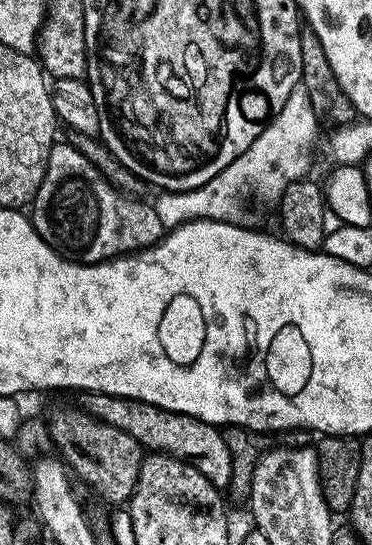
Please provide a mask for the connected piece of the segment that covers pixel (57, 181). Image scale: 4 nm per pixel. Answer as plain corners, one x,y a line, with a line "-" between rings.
55,143
50,148
46,174
32,202
33,209
32,220
44,243
51,245
69,261
83,261
86,265
94,265
98,261
108,261
112,257
128,253
137,253
140,249
147,249
149,245
157,245
164,236
162,224
153,204
113,189
99,175
96,167
92,167
92,163
88,163
88,159
80,155
80,151
65,143

